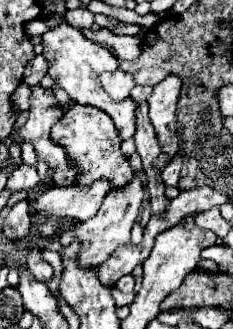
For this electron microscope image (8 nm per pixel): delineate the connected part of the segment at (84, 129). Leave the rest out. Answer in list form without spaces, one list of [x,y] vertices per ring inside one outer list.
[[[73,104],[73,108],[69,108],[63,118],[53,126],[53,142],[61,144],[67,148],[69,156],[73,156],[73,160],[77,160],[77,164],[81,164],[81,168],[85,168],[85,176],[81,176],[81,184],[91,184],[97,178],[109,178],[113,188],[125,186],[131,178],[133,178],[133,170],[125,158],[125,154],[121,152],[121,136],[111,120],[109,114],[101,112],[99,108],[91,108],[91,106],[81,106],[81,104]]]

